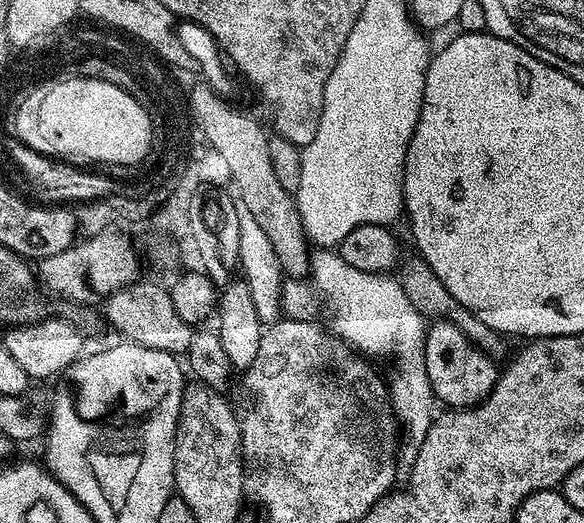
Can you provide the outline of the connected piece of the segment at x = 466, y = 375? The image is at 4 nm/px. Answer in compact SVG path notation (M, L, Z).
M435 321L427 327L427 340L425 341L425 373L429 377L431 394L439 399L447 409L460 407L476 407L476 405L493 389L499 379L500 368L496 360L484 353L479 346L457 325L446 321Z

